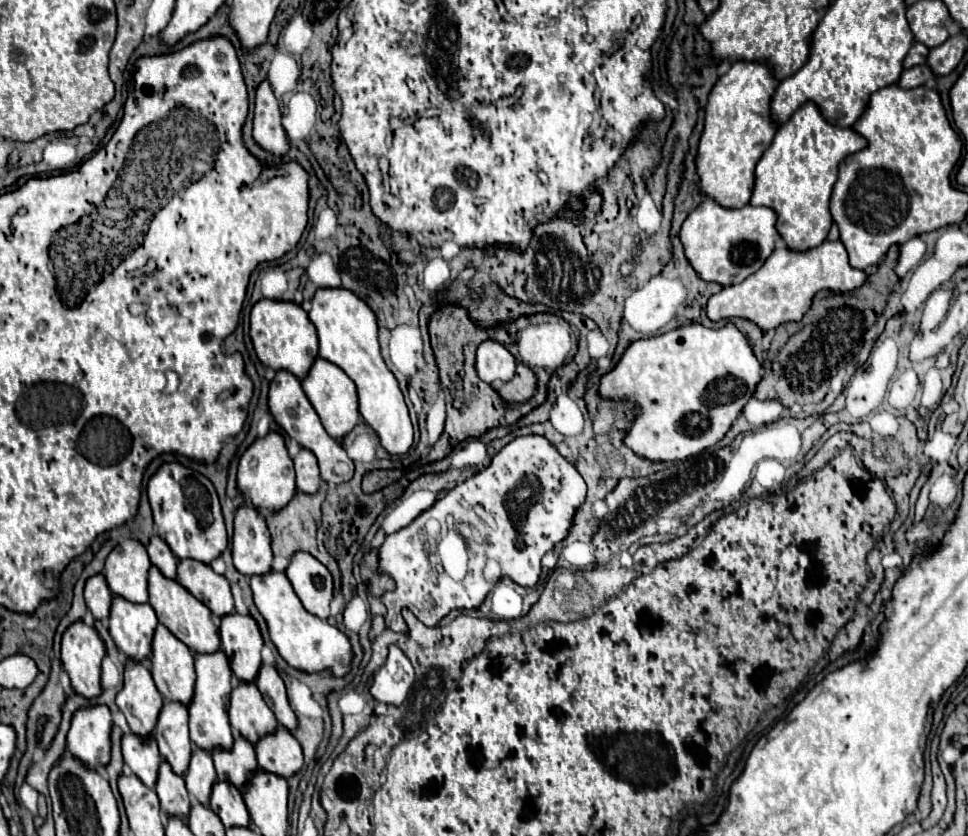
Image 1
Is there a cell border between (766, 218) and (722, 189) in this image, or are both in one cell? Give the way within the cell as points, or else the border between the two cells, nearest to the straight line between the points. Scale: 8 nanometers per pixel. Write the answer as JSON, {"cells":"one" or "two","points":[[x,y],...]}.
{"cells":"two","points":[[705,196],[716,199],[720,205],[727,208],[740,208],[749,204]]}

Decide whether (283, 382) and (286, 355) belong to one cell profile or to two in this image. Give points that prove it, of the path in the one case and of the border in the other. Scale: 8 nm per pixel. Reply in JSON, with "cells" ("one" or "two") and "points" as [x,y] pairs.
{"cells":"two","points":[[276,372],[288,371],[288,373],[294,375],[294,377],[296,377],[296,379],[299,379],[301,382]]}

